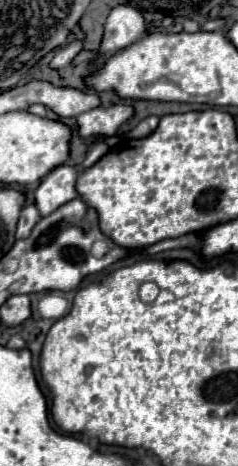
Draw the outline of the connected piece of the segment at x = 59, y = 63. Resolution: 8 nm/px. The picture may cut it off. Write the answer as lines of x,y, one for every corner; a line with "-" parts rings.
76,40
76,42
70,42
70,44
66,44
66,46
62,46
58,52
56,52
56,56
50,60
50,68
54,68
54,70
58,70
58,68
64,68
64,66
68,66
70,64
70,60
78,54
82,50
82,42
80,40

